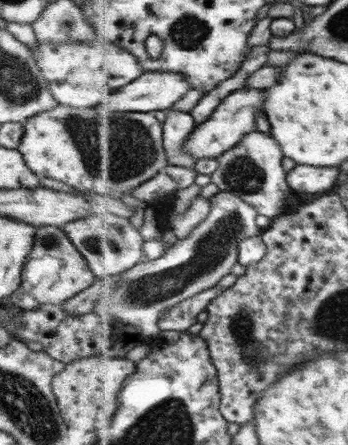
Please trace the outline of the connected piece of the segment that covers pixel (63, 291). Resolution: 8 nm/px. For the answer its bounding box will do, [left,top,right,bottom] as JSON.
[21,225,97,305]

